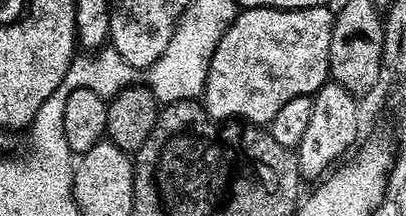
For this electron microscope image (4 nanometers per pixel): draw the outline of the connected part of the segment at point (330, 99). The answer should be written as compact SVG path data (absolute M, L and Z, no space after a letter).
M325 88L317 94L311 120L299 139L299 144L293 147L298 182L312 184L325 177L325 173L333 167L334 163L346 156L358 144L357 137L361 126L359 118L357 122L357 114L359 114L358 107L353 105L344 91L338 88Z

